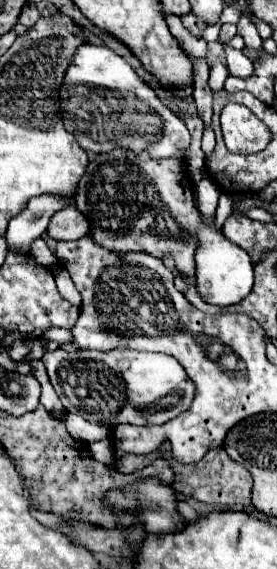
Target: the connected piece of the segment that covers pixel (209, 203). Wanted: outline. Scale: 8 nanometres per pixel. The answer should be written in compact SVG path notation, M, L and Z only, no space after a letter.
M201 179L195 187L195 203L203 217L201 225L197 227L197 251L195 251L195 287L197 293L205 303L217 305L217 307L229 307L245 299L253 287L253 263L251 257L235 243L225 239L225 235L215 225L215 209L217 209L219 189L211 179Z

